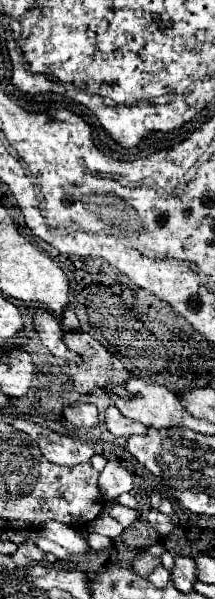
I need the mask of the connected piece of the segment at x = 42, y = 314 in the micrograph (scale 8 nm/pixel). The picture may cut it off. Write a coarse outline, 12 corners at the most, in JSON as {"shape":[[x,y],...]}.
{"shape":[[37,310],[33,326],[53,356],[79,362],[59,340],[61,324],[47,312]]}

